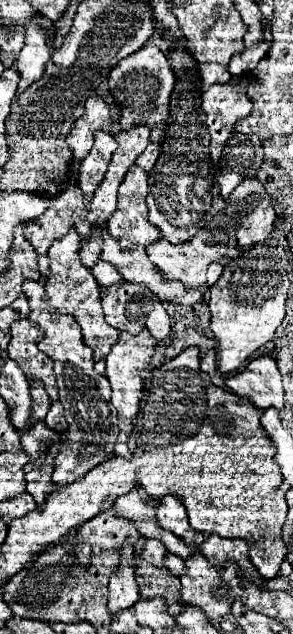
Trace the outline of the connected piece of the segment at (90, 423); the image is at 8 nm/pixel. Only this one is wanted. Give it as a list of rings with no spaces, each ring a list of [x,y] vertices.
[[[38,281],[24,283],[24,293],[32,307],[28,319],[44,329],[44,339],[38,343],[38,349],[46,353],[54,363],[58,363],[54,367],[54,373],[58,379],[58,399],[66,411],[64,417],[68,429],[62,433],[62,449],[54,461],[52,481],[56,485],[68,485],[84,477],[92,467],[100,465],[114,453],[114,443],[118,437],[118,415],[114,413],[116,409],[110,403],[110,383],[106,381],[106,377],[94,371],[92,349],[82,341],[82,333],[74,317],[48,309],[44,285],[40,285]]]

